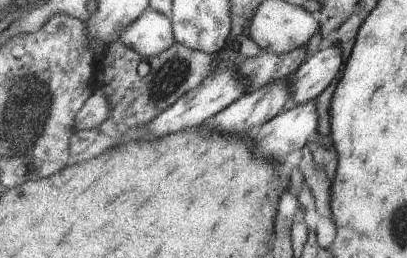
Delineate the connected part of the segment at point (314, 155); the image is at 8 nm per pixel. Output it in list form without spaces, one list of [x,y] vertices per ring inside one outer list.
[[[318,135],[302,152],[303,160],[299,162],[299,168],[305,173],[305,178],[312,185],[318,197],[318,209],[316,210],[322,216],[334,221],[332,207],[332,195],[340,163],[339,150],[333,135]]]

